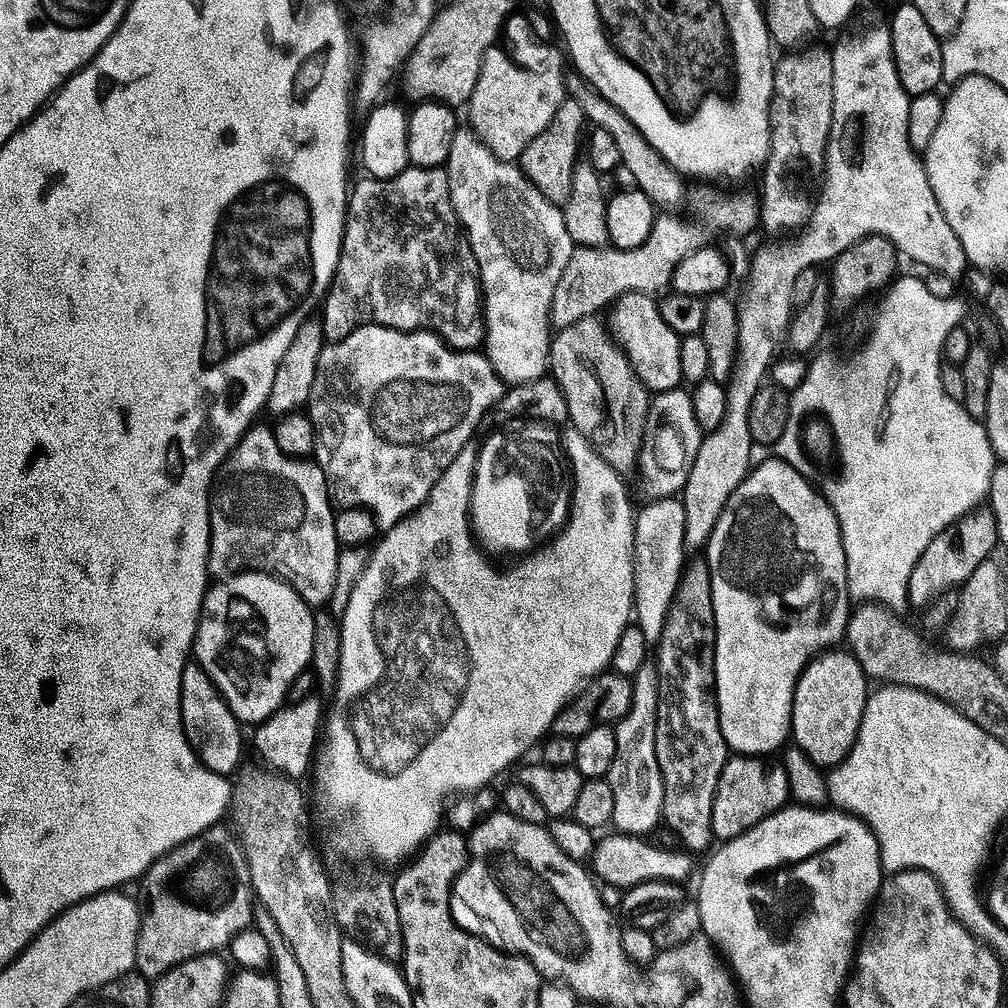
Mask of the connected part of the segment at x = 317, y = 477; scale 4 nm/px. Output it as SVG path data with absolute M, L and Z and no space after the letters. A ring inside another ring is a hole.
M306 460L308 488L296 482L270 474L264 470L242 470L223 468L214 481L210 497L212 505L212 545L208 559L208 575L217 581L228 580L242 572L266 572L287 580L290 587L300 593L309 606L328 606L338 579L339 558L342 545L335 534L337 513L332 510L333 497L330 485L319 464Z

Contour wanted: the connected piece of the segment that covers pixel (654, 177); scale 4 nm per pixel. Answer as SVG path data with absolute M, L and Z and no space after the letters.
M572 74L567 77L566 92L571 99L578 102L578 106L582 106L589 125L606 130L606 134L614 138L618 151L622 154L620 163L626 170L630 170L630 174L634 174L637 189L645 192L657 209L676 210L684 200L685 181L660 157L659 152L653 150L650 142L646 142L646 138L632 125L630 118L626 118L626 114L622 114L610 102L606 102L606 98L599 96L579 75Z

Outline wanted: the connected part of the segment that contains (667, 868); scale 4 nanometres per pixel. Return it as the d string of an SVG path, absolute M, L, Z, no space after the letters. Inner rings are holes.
M611 835L597 843L590 859L591 871L601 885L609 884L612 888L629 890L640 884L661 881L675 886L682 883L692 872L693 857L687 851L667 852L664 848L655 848L654 845L648 844L652 842L639 836Z

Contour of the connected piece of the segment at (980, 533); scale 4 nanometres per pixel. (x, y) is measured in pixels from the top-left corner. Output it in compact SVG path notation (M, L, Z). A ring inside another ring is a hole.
M990 510L969 512L958 523L942 530L942 534L938 534L938 538L934 538L934 542L930 542L926 554L921 558L920 565L916 567L912 580L908 583L908 600L910 604L913 604L918 610L924 610L944 592L959 589L968 581L970 574L974 574L974 570L978 570L978 566L982 566L988 560L993 559L994 553L992 551L995 548L997 550L999 544L999 528L996 525L995 514Z

